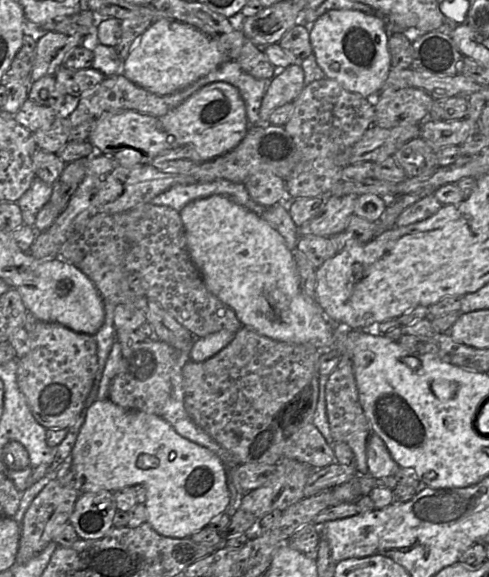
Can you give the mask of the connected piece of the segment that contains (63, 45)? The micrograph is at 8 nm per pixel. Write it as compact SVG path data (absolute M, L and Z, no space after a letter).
M37 31L36 54L30 72L31 82L55 72L63 66L67 53L81 44L82 36L52 31Z

